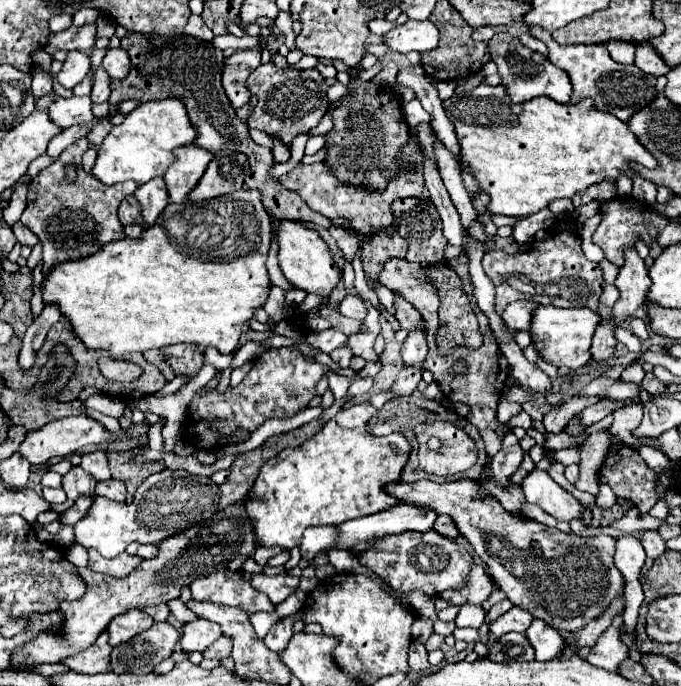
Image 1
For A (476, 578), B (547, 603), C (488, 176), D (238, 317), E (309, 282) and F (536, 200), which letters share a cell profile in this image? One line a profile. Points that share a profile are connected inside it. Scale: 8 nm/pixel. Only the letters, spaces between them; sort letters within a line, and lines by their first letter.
A
B
C F
D
E

